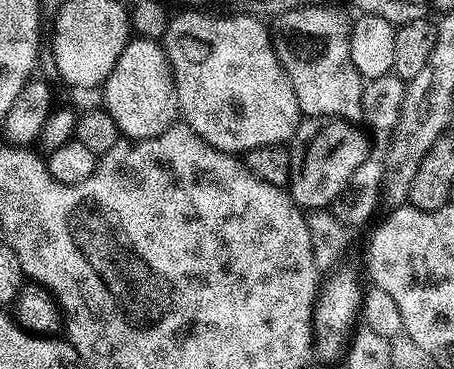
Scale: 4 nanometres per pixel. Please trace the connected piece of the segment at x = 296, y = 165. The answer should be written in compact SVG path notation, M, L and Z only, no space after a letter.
M309 116L300 119L293 138L289 141L291 153L291 183L289 195L295 205L304 210L327 210L331 203L338 201L346 193L353 174L361 162L369 158L367 144L350 121L342 120L340 116Z

